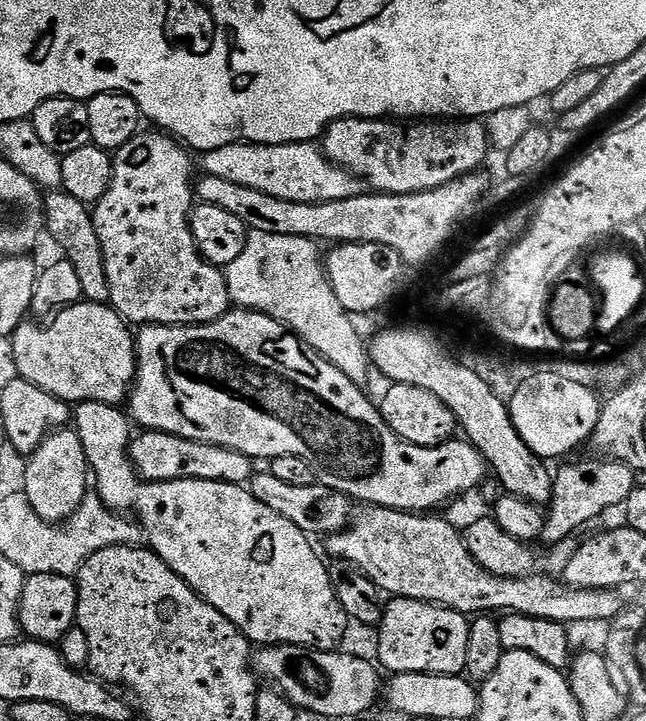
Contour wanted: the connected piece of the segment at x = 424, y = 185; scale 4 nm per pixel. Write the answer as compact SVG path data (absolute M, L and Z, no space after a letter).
M348 116L324 129L322 151L331 164L351 172L371 191L401 196L434 190L483 169L490 141L485 125L476 118L416 118L405 122L400 118L362 120Z

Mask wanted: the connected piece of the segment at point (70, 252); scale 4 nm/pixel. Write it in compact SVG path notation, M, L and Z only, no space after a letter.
M52 190L44 196L44 222L47 235L52 235L52 240L61 248L63 259L74 266L78 273L78 279L82 282L82 297L90 304L108 304L110 301L110 282L106 282L106 266L102 258L102 246L98 242L98 230L94 230L94 222L89 205L78 202L69 192L63 190Z

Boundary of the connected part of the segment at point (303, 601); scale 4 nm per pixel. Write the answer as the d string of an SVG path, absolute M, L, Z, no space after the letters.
M85 400L83 404L75 405L74 430L78 434L78 438L82 438L82 450L86 450L88 466L91 475L94 477L94 492L95 495L102 498L104 507L121 514L134 514L142 529L142 536L147 547L160 556L162 562L166 562L166 566L170 566L170 570L174 570L174 574L181 576L205 602L210 606L214 606L214 610L221 612L253 645L297 644L299 648L314 648L317 652L330 652L339 649L343 645L340 643L343 642L344 635L348 632L350 621L348 615L342 610L342 606L336 601L336 595L332 589L332 574L329 565L327 563L323 564L320 561L319 554L312 549L311 542L313 543L313 541L310 539L309 533L302 531L298 526L294 526L294 522L289 522L287 518L282 518L282 514L270 510L270 506L258 502L258 498L254 498L251 490L238 484L206 482L205 480L171 480L170 482L143 480L136 473L130 455L134 439L132 428L134 429L133 421L123 407L114 404L103 404L102 402L90 402L89 400Z

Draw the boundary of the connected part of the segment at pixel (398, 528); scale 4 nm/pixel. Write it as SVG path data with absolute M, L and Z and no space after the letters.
M375 506L364 511L368 512L362 513L361 516L359 513L347 528L327 537L329 557L345 560L358 566L358 570L362 570L362 574L366 574L366 578L370 578L370 582L374 582L374 586L378 586L381 593L389 597L402 600L424 600L427 604L438 604L441 608L453 608L456 612L465 614L516 613L538 619L556 620L565 626L584 624L587 620L612 622L625 611L626 605L620 597L623 595L610 588L602 590L570 588L561 583L557 577L556 581L552 576L540 576L541 574L518 578L490 574L470 554L468 545L464 543L461 529L458 530L450 521L443 520L440 514L413 514L400 512L396 508Z

